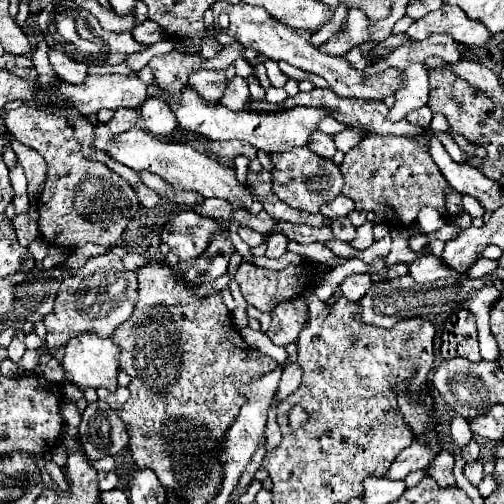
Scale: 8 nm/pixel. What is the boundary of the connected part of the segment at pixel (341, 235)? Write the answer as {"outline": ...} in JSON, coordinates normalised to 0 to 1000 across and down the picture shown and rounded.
{"outline":[[[687,429],[659,437],[659,460],[671,476],[683,476],[683,480],[698,480],[706,468],[706,452],[694,444],[694,437]]]}

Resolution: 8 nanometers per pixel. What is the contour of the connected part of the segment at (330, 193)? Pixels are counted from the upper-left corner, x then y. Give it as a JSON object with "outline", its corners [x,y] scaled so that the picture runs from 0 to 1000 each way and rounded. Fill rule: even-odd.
{"outline":[[[583,294],[579,302],[536,306],[536,321],[540,321],[540,341],[536,341],[540,381],[579,413],[631,421],[639,405],[647,405],[651,397],[663,397],[679,381],[683,353],[671,325],[663,325],[663,317],[655,313],[627,310],[615,294]]]}

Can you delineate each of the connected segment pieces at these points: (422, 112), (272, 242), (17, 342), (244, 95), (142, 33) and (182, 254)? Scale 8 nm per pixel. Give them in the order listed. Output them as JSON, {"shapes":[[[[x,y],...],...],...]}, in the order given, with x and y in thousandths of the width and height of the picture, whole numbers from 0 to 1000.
{"shapes":[[[[837,210],[833,218],[821,218],[821,222],[813,222],[813,230],[810,230],[806,238],[813,238],[817,246],[833,246],[837,254],[845,254],[845,250],[853,250],[857,222],[853,222],[853,214],[849,214],[849,210]]],[[[540,464],[536,476],[532,476],[528,508],[532,508],[532,512],[556,512],[556,508],[567,500],[571,480],[575,480],[575,476],[571,476],[563,464]]],[[[36,663],[36,667],[24,671],[24,679],[20,679],[20,687],[16,687],[16,710],[20,710],[24,718],[36,718],[36,714],[48,706],[48,698],[52,698],[48,667]]],[[[460,155],[452,163],[452,175],[448,175],[448,183],[444,183],[437,202],[448,214],[460,214],[464,222],[472,222],[472,218],[492,210],[492,190],[496,190],[492,187],[492,163],[484,155]]],[[[290,40],[286,48],[278,48],[278,52],[270,52],[266,60],[262,60],[262,67],[266,67],[266,75],[274,79],[274,83],[282,83],[282,87],[310,87],[310,83],[317,83],[317,79],[333,79],[333,67],[325,63],[325,56],[317,56],[310,44],[302,44],[302,40]]],[[[365,417],[333,444],[333,452],[321,456],[317,476],[333,484],[357,516],[373,516],[401,508],[433,456],[437,448],[429,437],[401,433],[381,417]]]]}

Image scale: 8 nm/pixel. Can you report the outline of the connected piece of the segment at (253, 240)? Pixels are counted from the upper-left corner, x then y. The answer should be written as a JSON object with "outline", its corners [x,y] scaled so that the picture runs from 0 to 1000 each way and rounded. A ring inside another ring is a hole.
{"outline":[[[472,452],[472,464],[476,464],[476,472],[480,472],[496,492],[508,492],[508,488],[520,484],[520,464],[512,464],[512,460],[496,456],[496,452]]]}

